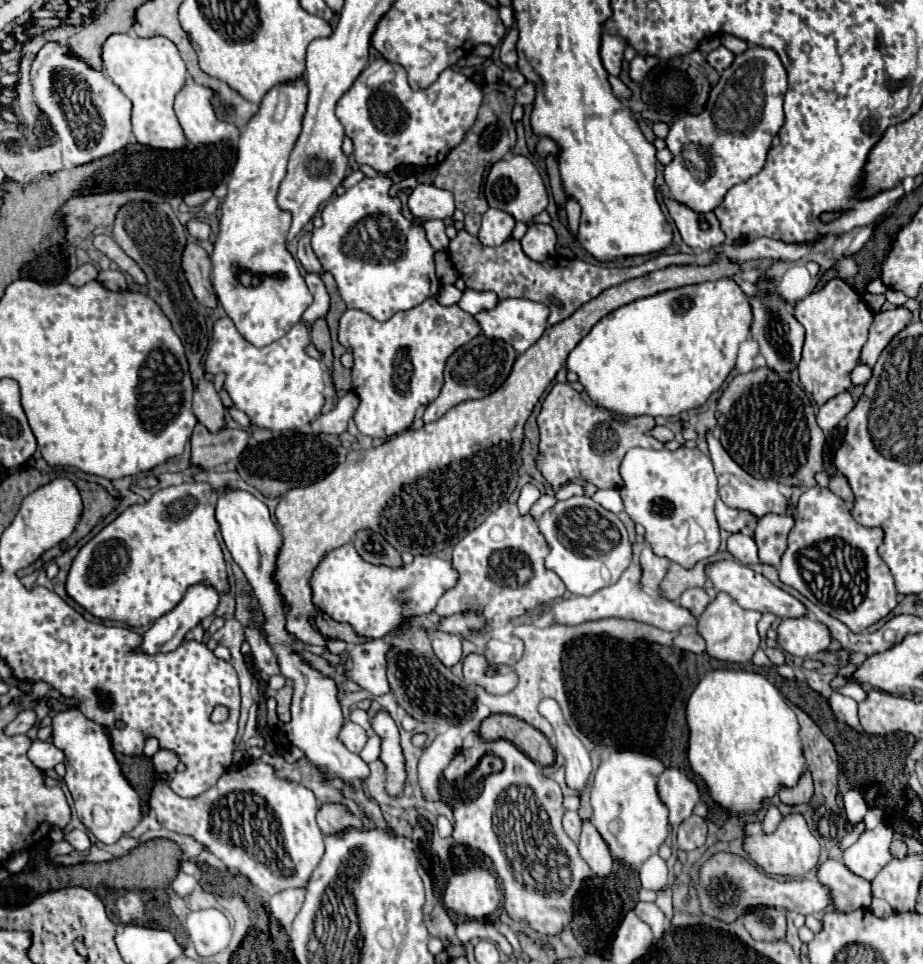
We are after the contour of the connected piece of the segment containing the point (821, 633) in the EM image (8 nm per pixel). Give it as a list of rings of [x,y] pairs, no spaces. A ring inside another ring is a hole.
[[[812,617],[782,619],[778,625],[778,645],[794,657],[814,657],[830,647],[830,631]]]

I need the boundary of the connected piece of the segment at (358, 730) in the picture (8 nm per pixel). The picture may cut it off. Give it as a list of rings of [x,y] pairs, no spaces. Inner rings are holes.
[[[346,721],[346,723],[344,723],[344,727],[340,729],[338,739],[340,739],[340,741],[346,745],[346,749],[350,749],[352,753],[360,753],[362,747],[366,745],[366,741],[368,741],[366,731],[364,731],[360,725],[352,723],[352,721]]]

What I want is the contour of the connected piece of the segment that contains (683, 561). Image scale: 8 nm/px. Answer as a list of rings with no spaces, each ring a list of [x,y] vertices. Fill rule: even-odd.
[[[680,447],[678,451],[654,451],[654,449],[632,449],[626,453],[620,475],[624,485],[620,489],[626,513],[634,523],[646,529],[646,541],[650,543],[654,555],[666,557],[684,569],[692,569],[698,561],[712,557],[720,547],[720,529],[714,517],[714,501],[718,497],[718,483],[712,469],[712,461],[700,449]]]

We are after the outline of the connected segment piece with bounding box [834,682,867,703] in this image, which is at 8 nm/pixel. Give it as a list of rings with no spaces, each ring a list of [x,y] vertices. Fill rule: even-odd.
[[[849,682],[845,686],[834,690],[835,692],[839,692],[845,696],[851,697],[857,703],[864,700],[867,692],[857,683]]]

